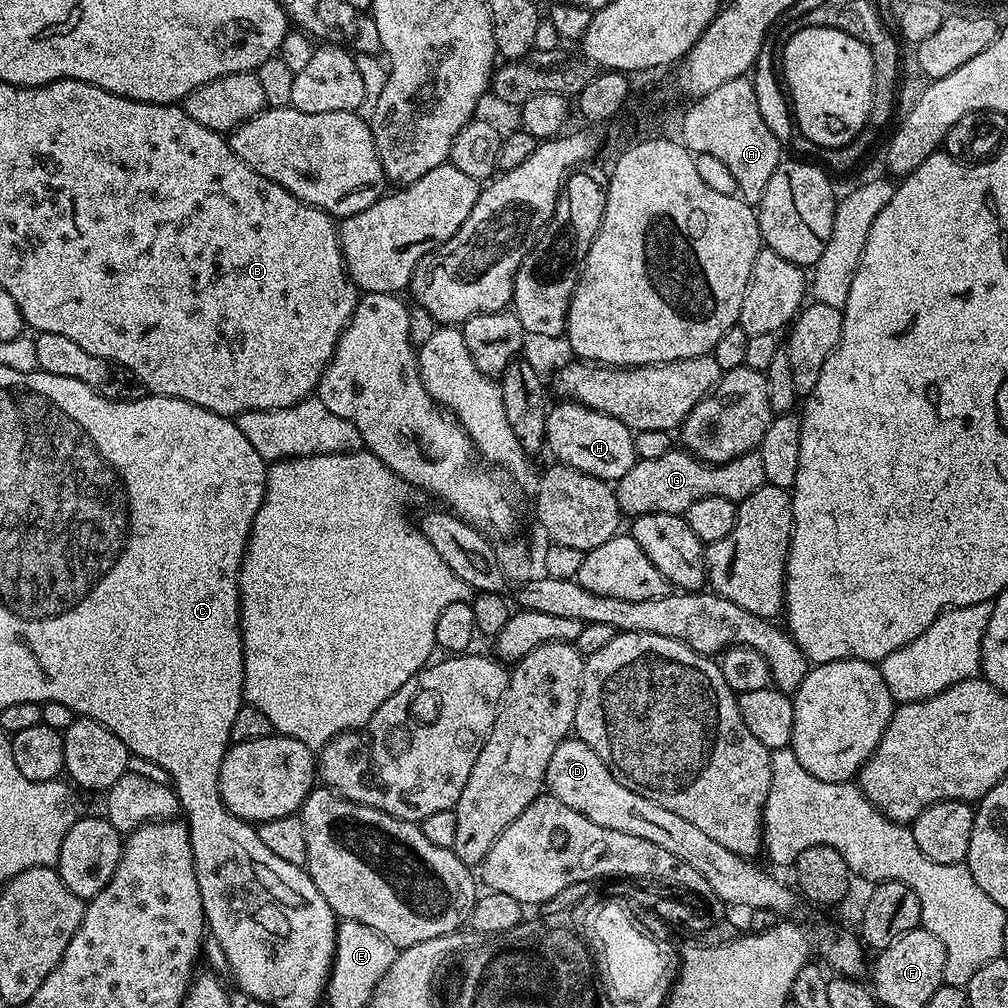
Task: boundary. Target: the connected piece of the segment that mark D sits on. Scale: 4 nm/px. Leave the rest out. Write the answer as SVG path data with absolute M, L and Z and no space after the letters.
M579 738L563 740L554 754L550 754L544 782L551 796L570 806L570 810L578 810L578 814L590 818L590 822L606 826L608 830L622 830L622 834L634 834L634 838L642 838L646 842L654 842L654 846L662 846L662 850L670 850L674 858L686 862L686 866L694 866L716 898L732 906L742 906L744 910L766 908L774 910L778 916L788 916L800 903L794 890L793 893L782 881L760 870L755 861L727 850L714 838L707 837L698 826L686 822L686 818L666 810L666 806L658 806L658 802L650 802L650 798L634 794L630 786L622 786L622 782L610 774L606 762L602 762L602 758L598 758L598 754L594 754L594 750Z

